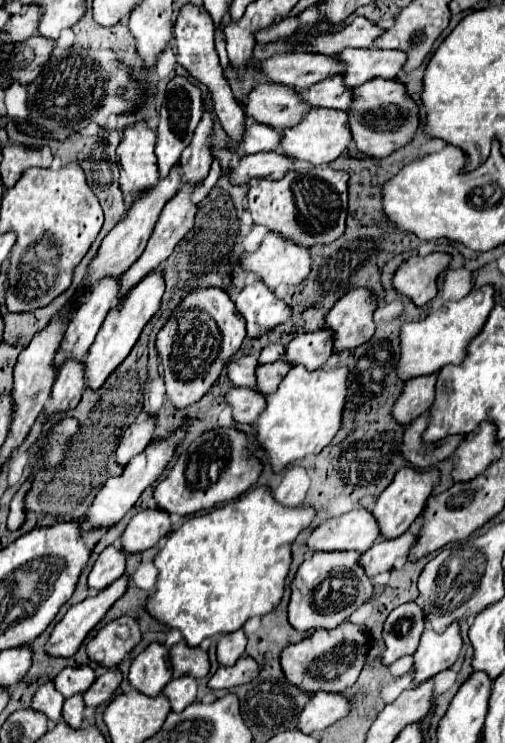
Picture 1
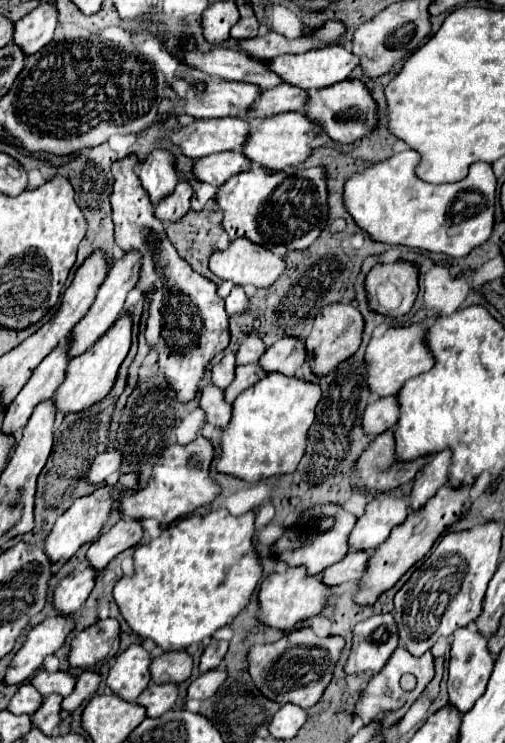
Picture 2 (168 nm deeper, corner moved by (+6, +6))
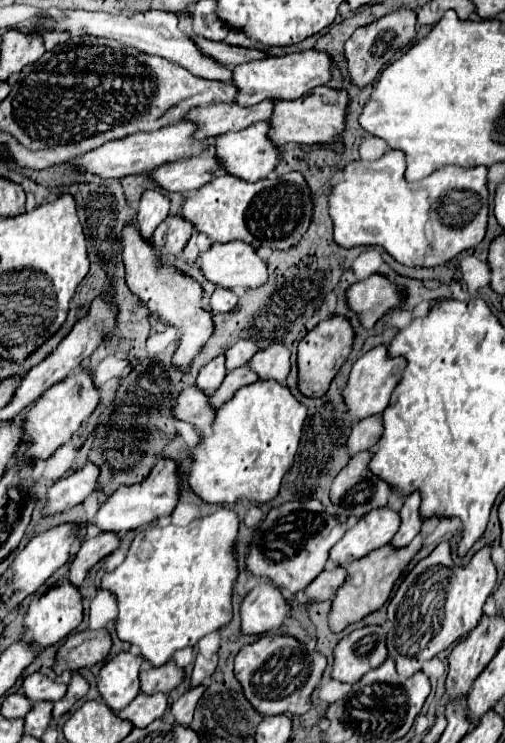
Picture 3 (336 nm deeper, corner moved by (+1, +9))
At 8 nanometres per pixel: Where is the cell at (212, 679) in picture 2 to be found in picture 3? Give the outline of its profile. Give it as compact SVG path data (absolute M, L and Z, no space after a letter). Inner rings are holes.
M203 685L201 687L195 687L195 689L189 689L179 701L175 701L171 705L171 713L173 713L173 719L177 725L189 725L191 719L193 719L193 711L197 707L197 701L201 699L201 693L203 693Z

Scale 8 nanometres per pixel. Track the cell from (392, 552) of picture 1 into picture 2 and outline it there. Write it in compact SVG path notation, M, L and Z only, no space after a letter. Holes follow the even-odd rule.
M348 552L344 560L332 564L322 572L322 580L330 586L336 586L348 580L358 580L360 576L364 576L368 560L370 560L368 552Z

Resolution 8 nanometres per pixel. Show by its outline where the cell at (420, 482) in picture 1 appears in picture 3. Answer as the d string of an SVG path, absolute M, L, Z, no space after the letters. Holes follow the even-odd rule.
M385 507L367 513L339 539L339 543L329 553L329 559L335 565L347 565L387 545L393 533L397 533L397 521L397 513Z

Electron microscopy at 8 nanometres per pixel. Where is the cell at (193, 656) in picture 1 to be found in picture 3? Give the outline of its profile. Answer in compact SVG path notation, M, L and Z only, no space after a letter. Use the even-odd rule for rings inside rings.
M169 661L161 667L149 667L147 671L141 671L139 679L141 679L141 693L145 695L169 693L183 681L183 669L179 669L173 661Z

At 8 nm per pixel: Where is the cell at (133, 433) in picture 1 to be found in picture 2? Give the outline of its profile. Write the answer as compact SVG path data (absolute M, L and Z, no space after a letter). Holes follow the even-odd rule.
M112 448L112 450L106 450L104 454L96 456L92 466L90 466L90 472L88 472L88 480L92 484L100 484L104 482L110 474L118 472L122 466L122 454L118 448Z

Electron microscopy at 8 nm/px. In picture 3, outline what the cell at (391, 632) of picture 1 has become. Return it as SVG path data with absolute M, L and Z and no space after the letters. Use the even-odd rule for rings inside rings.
M379 625L357 629L343 637L333 649L331 679L341 683L359 681L369 669L377 669L387 659L385 631Z

